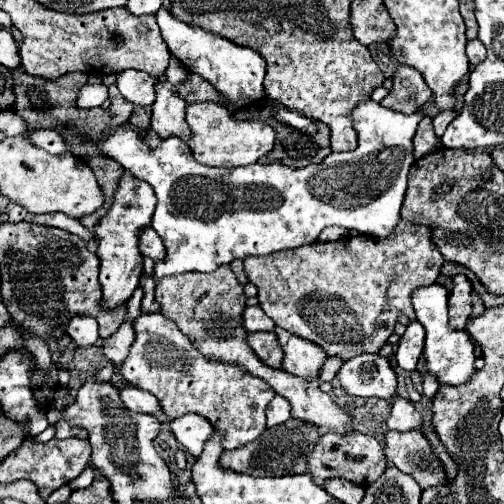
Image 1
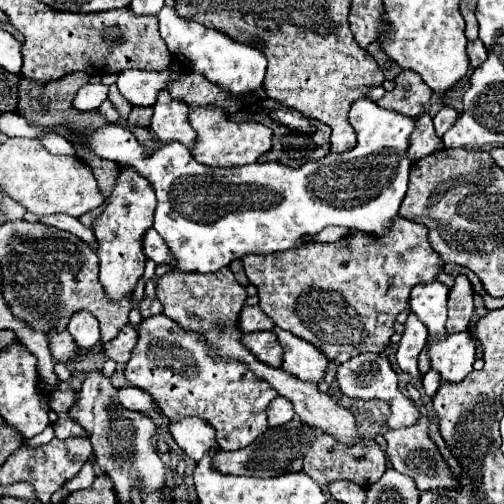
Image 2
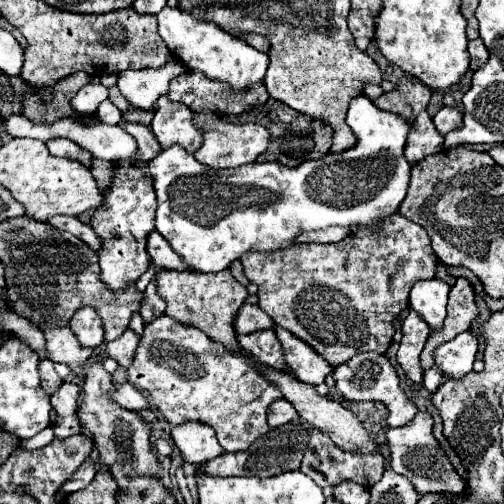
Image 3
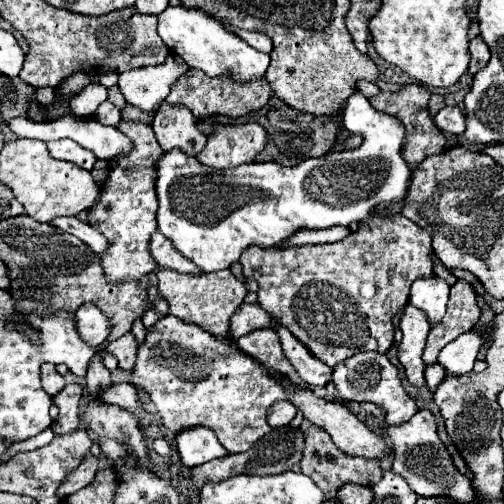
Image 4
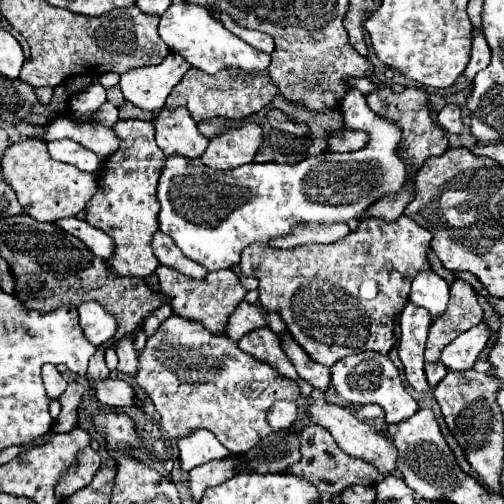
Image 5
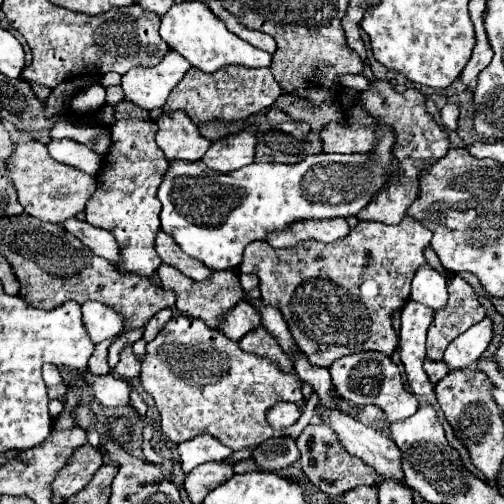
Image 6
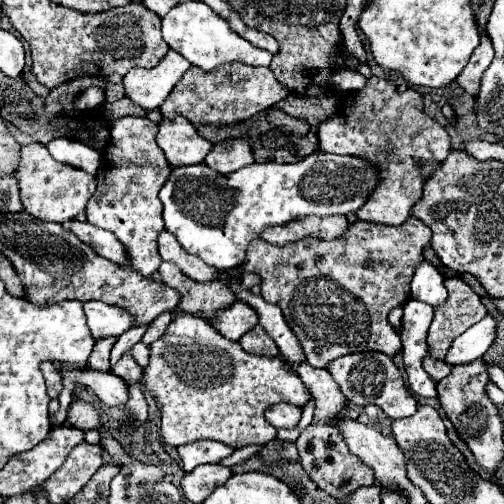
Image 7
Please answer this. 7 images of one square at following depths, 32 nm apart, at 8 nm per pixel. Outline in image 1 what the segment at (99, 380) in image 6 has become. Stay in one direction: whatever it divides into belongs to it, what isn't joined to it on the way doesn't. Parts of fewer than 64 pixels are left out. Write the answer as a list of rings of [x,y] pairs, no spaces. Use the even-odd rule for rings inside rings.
[[[128,386],[124,388],[124,392],[120,392],[120,400],[124,402],[124,406],[132,412],[142,412],[142,414],[158,414],[162,408],[160,408],[160,402],[150,394],[150,392],[144,392],[144,390],[138,390],[134,386]]]

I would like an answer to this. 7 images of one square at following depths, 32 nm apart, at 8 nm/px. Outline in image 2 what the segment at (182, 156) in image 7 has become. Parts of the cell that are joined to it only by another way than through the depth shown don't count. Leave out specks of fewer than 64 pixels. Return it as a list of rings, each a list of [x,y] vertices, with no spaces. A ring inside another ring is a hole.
[[[162,90],[156,100],[150,128],[162,144],[176,140],[180,144],[186,144],[188,150],[194,148],[196,130],[188,122],[188,106],[180,100],[170,98],[168,90]]]

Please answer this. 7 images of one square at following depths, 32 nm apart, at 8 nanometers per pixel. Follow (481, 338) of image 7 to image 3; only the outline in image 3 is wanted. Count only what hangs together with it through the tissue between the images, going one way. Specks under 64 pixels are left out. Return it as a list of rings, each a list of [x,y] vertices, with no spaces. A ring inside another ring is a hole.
[[[472,332],[458,334],[454,340],[442,344],[436,350],[436,366],[442,368],[446,378],[462,378],[472,372],[472,364],[478,352],[478,336]]]

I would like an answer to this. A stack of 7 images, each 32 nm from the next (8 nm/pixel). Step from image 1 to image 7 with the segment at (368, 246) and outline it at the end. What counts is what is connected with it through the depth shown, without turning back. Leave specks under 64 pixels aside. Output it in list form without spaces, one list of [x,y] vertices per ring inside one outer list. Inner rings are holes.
[[[408,218],[400,226],[384,226],[374,222],[356,220],[348,226],[344,236],[336,240],[320,240],[316,236],[306,236],[296,244],[274,246],[262,238],[252,240],[246,252],[242,268],[246,272],[258,272],[262,276],[262,296],[266,302],[278,304],[292,332],[304,346],[308,364],[314,368],[326,368],[328,362],[354,352],[378,350],[386,356],[400,352],[400,334],[386,322],[388,312],[394,306],[402,306],[408,296],[408,282],[414,274],[416,264],[422,260],[422,250],[428,246],[432,232],[418,218]]]

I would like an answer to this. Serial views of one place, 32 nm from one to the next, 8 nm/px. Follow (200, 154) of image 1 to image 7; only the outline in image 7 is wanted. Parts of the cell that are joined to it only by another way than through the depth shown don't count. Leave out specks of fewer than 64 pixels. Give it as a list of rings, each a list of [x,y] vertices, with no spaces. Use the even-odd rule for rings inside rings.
[[[226,140],[214,146],[214,150],[204,160],[206,166],[210,166],[220,174],[236,172],[252,162],[254,162],[254,154],[248,140]]]

